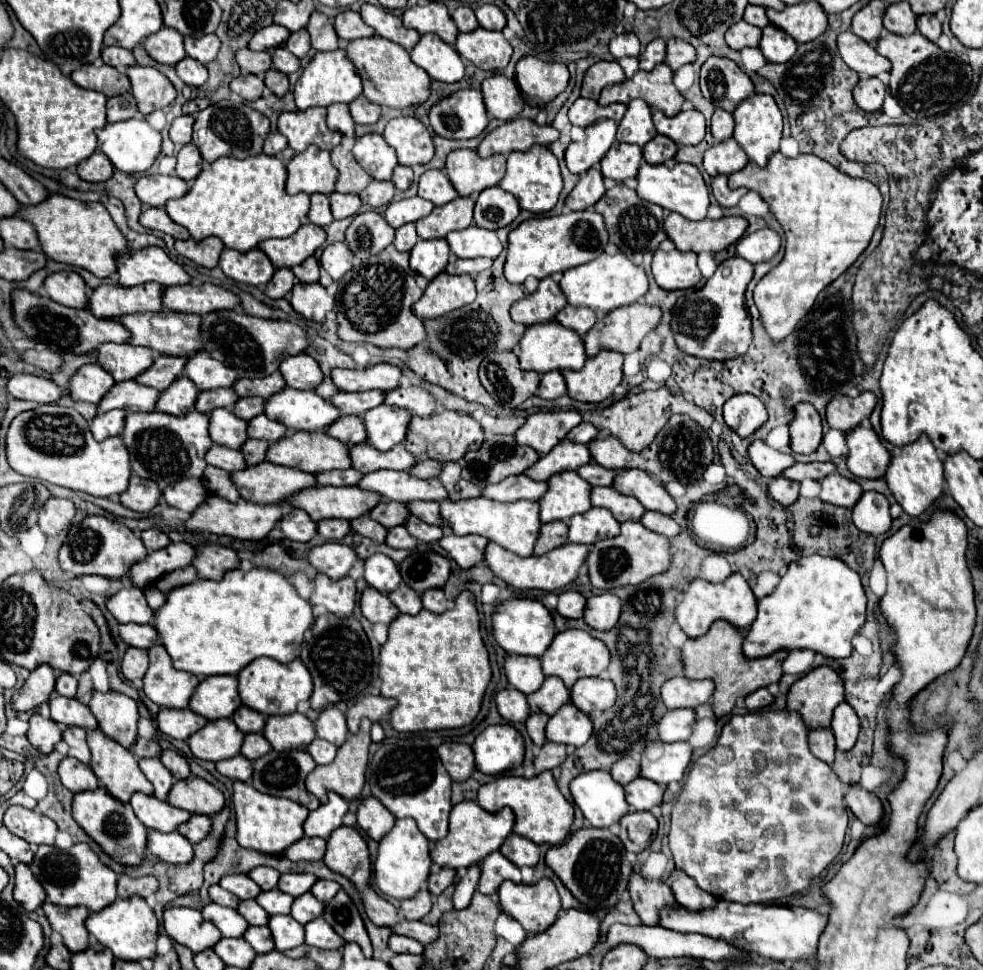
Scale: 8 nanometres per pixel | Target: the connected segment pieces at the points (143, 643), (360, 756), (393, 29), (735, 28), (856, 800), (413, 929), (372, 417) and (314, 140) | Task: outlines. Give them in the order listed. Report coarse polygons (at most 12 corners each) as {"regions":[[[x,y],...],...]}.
{"regions":[[[125,623],[119,633],[129,647],[151,649],[159,639],[153,625]],[[371,721],[315,767],[305,785],[321,801],[353,801],[365,787]],[[371,3],[361,5],[361,17],[377,35],[407,51],[419,41],[399,17]],[[745,21],[731,25],[725,41],[731,49],[759,47],[761,29]],[[853,785],[845,795],[847,807],[865,825],[883,817],[879,797]],[[403,919],[389,927],[397,935],[427,945],[439,929],[421,921]],[[407,409],[365,411],[367,443],[389,451],[405,439]],[[325,107],[281,113],[279,131],[297,153],[331,151],[341,133],[325,125]]]}

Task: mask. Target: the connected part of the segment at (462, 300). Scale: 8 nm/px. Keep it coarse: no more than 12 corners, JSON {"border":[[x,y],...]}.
{"border":[[437,275],[411,307],[441,317],[475,301],[469,275]]}

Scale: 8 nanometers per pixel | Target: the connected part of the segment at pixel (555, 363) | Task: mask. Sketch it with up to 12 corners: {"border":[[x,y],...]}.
{"border":[[557,321],[527,327],[525,371],[583,369],[583,339]]}

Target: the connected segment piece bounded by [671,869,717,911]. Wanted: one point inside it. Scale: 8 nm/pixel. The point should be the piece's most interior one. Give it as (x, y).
(688, 895)

